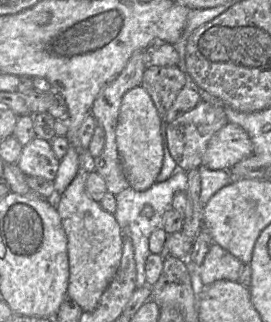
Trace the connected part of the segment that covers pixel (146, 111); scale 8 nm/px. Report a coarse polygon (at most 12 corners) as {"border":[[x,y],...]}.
{"border":[[142,85],[121,101],[117,149],[129,186],[163,164],[162,118]]}

